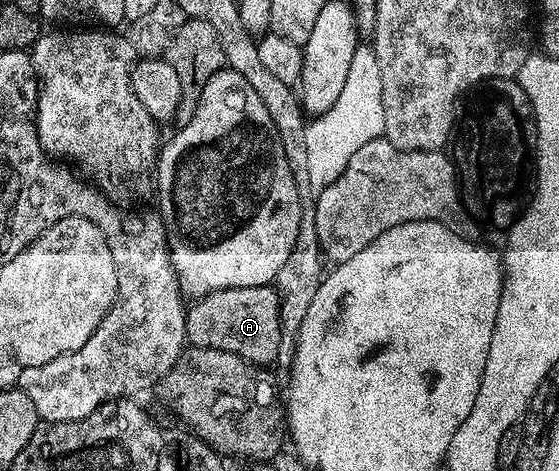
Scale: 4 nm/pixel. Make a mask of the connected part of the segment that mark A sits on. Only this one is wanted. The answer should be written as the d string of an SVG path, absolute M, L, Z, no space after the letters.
M276 286L228 287L194 298L185 312L185 337L194 347L230 351L248 363L276 364L281 344L281 297Z

